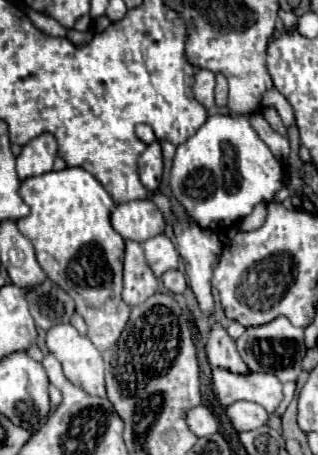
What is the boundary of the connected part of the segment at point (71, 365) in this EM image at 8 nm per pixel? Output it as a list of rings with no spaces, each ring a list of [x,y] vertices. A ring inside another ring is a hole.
[[[57,324],[47,330],[45,340],[71,384],[91,396],[105,396],[103,358],[87,336],[79,334],[71,324]]]

